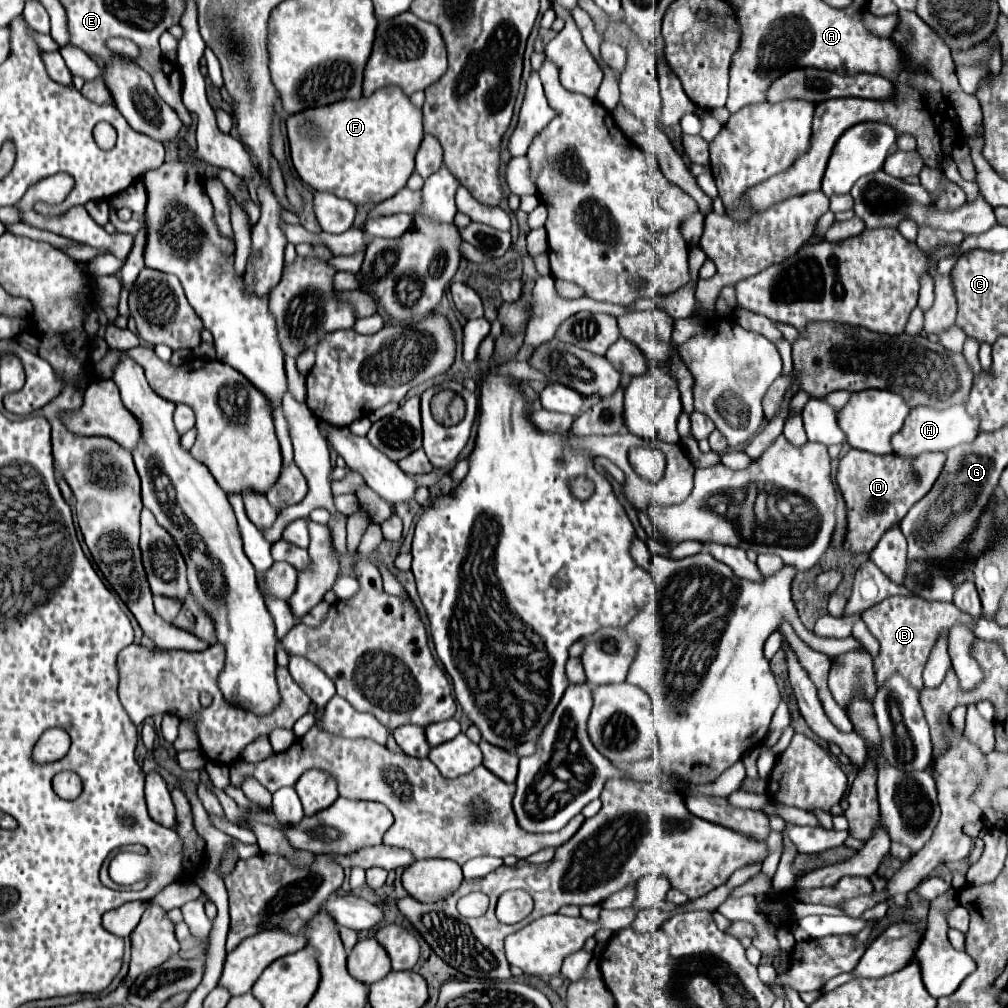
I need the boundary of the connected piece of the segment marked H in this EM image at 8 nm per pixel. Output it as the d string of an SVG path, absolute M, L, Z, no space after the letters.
M967 402L949 406L949 408L933 408L933 406L917 406L905 418L905 424L899 436L893 436L895 454L917 456L921 452L947 452L957 444L971 442L979 434L979 416L971 416L967 412Z

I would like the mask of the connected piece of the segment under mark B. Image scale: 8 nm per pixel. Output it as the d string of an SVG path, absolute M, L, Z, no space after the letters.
M891 596L883 602L871 606L861 614L869 632L879 640L881 650L873 658L873 668L877 676L877 686L881 688L893 674L903 676L915 690L923 688L923 668L925 662L943 632L949 632L955 624L963 624L973 632L975 618L961 612L953 602L927 602L917 600L917 596Z

